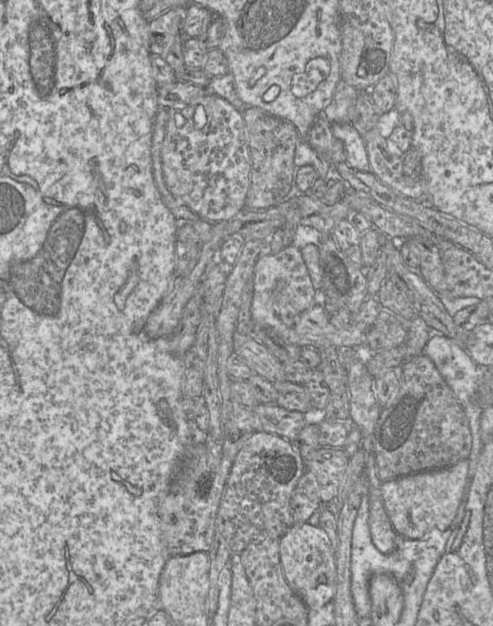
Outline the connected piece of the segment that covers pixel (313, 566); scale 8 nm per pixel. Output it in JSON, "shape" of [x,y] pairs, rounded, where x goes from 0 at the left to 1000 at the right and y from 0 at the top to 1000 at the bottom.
{"shape":[[[625,834],[596,835],[568,861],[568,895],[578,923],[625,973],[671,962],[682,946],[682,891],[659,848]]]}

